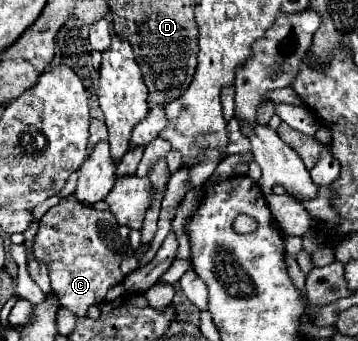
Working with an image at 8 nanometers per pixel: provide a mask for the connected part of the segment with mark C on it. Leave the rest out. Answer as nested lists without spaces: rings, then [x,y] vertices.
[[[74,196],[44,214],[34,238],[34,254],[48,266],[52,290],[74,316],[88,316],[88,308],[102,304],[106,292],[124,280],[120,264],[134,254],[128,234],[130,230],[120,226],[112,212],[84,208]]]

